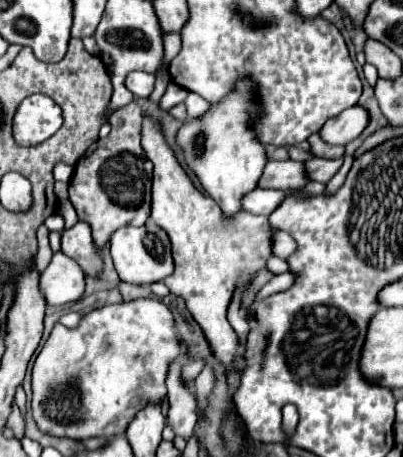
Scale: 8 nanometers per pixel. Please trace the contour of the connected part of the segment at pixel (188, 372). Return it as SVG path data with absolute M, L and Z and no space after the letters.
M191 360L189 364L183 366L183 378L185 378L187 382L193 382L203 368L205 368L205 362L203 362L203 360Z

